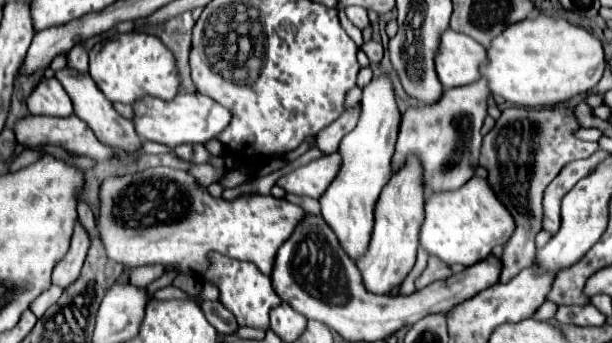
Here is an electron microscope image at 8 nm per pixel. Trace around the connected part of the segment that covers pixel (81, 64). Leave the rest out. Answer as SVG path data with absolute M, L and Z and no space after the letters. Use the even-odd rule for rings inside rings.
M83 43L75 45L67 55L67 65L75 67L77 71L87 71L87 63L89 63L89 53L87 53L85 45Z

